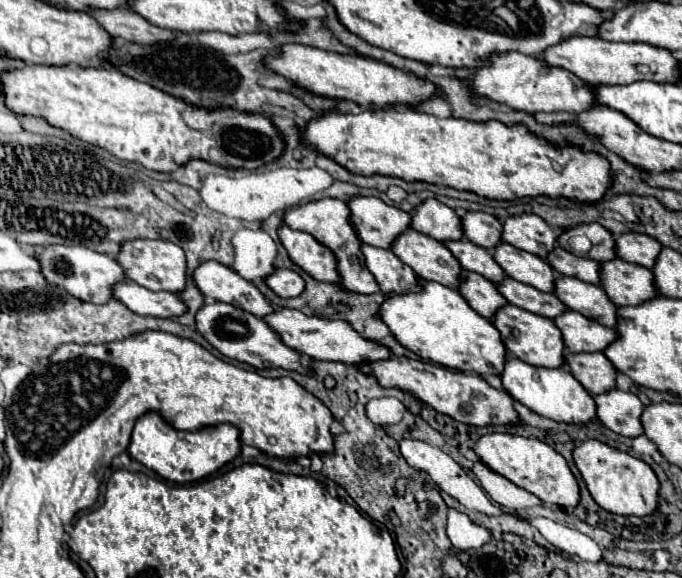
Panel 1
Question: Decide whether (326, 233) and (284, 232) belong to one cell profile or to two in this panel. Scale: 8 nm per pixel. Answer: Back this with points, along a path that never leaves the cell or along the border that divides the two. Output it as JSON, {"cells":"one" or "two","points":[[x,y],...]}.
{"cells":"two","points":[[286,224],[291,229],[311,233],[315,239],[318,239],[324,246],[329,247],[335,253],[340,273],[340,284]]}

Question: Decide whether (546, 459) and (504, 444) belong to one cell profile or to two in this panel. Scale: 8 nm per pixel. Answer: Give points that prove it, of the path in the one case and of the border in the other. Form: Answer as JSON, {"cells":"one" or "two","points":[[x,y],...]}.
{"cells":"one","points":[[543,462]]}

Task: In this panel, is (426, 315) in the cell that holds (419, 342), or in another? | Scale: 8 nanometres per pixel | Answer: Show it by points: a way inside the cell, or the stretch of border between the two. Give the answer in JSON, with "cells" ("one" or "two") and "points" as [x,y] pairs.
{"cells":"one","points":[[414,343]]}

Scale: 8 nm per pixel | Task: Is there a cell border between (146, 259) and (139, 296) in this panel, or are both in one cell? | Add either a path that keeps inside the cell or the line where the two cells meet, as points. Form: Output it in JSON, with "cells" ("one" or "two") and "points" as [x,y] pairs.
{"cells":"two","points":[[127,281],[138,283],[140,286],[146,287],[147,289],[151,289],[151,291],[161,290],[179,294]]}

